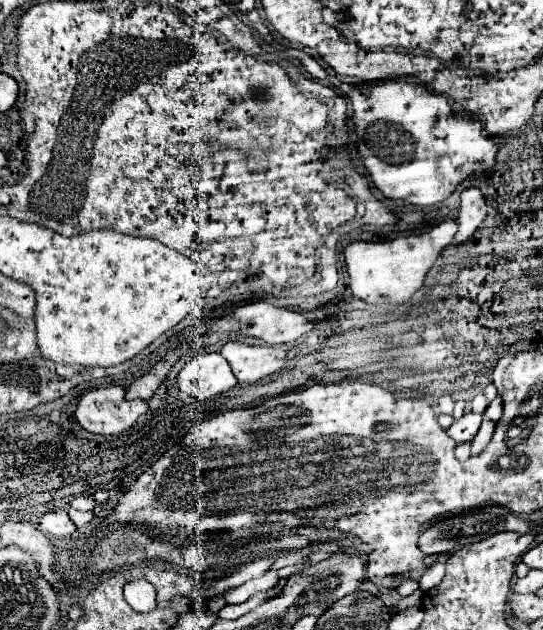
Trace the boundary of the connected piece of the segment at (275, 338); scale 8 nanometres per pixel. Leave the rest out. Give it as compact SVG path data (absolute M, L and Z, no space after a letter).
M252 301L252 305L238 305L232 317L238 319L242 335L254 335L268 345L288 343L312 329L312 321L302 313L280 309L264 301Z

